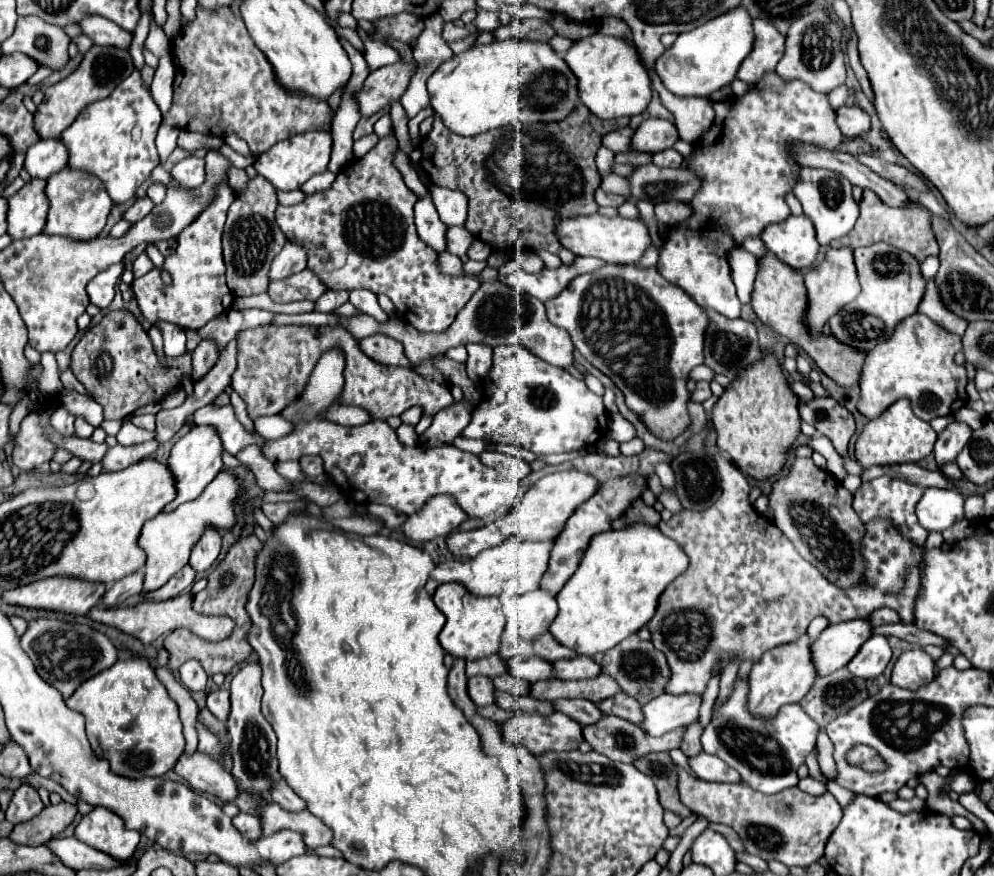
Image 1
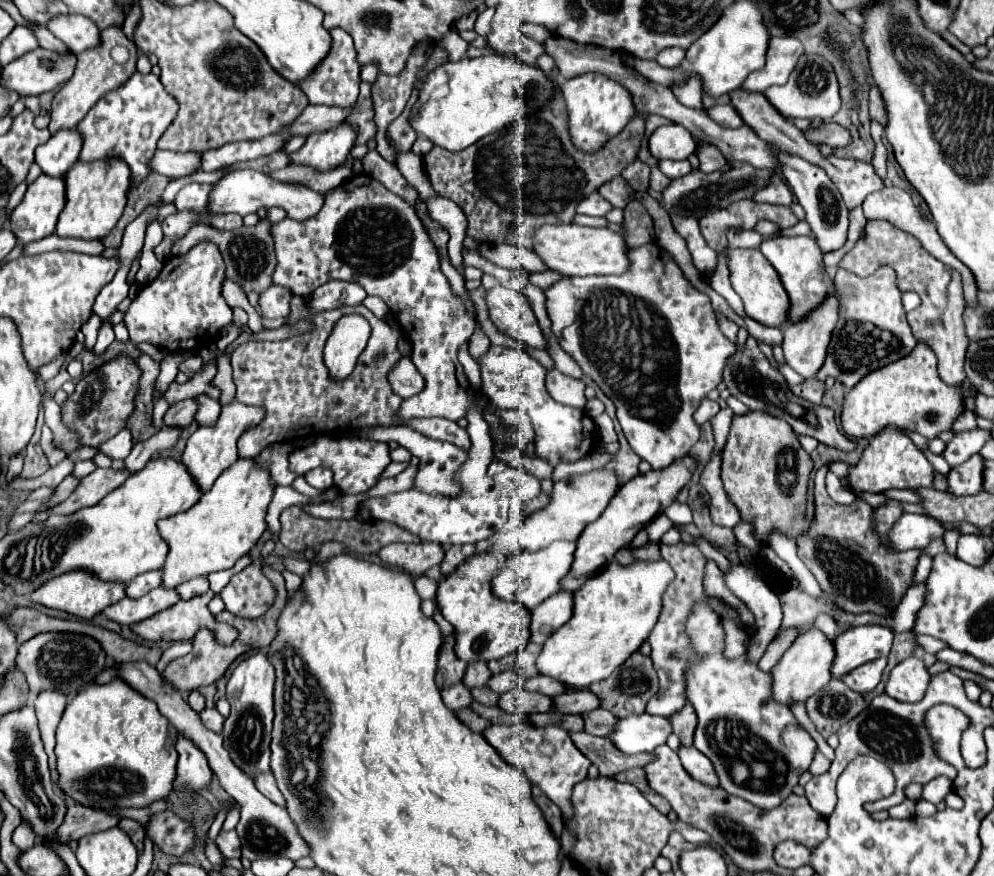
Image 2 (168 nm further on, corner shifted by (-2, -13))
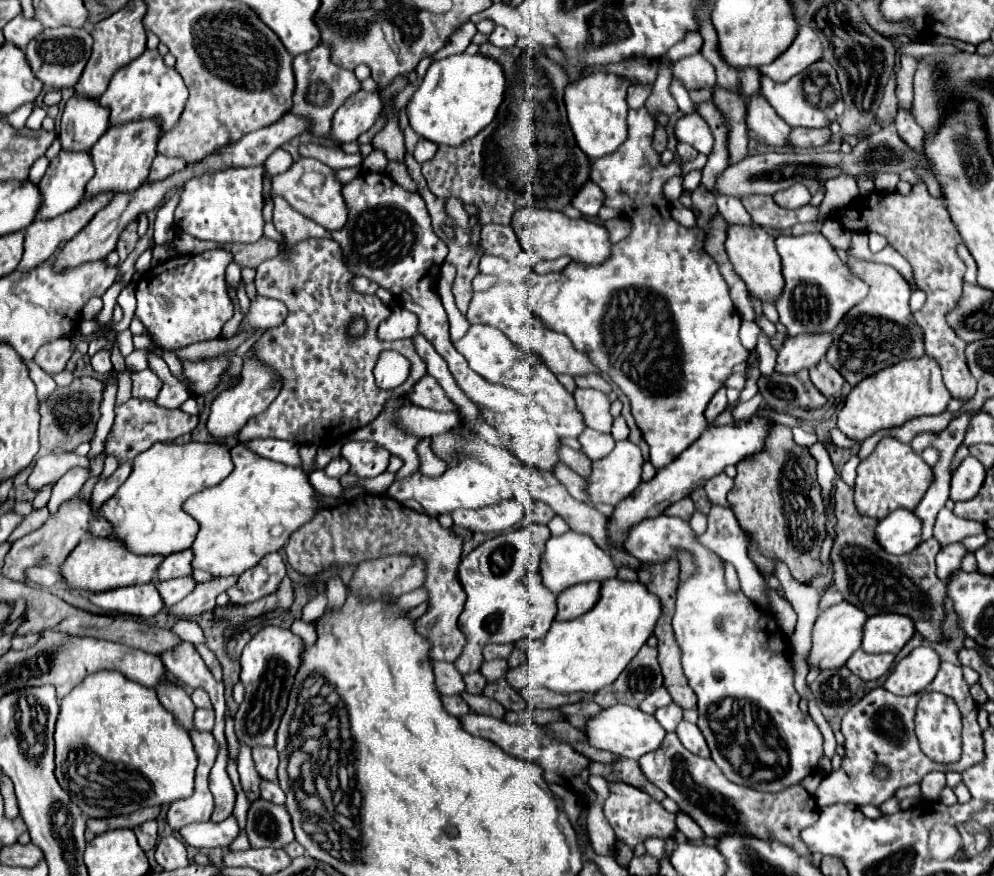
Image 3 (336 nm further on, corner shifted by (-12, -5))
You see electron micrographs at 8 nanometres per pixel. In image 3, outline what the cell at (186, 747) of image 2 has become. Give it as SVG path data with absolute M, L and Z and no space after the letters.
M172 682L168 684L160 684L156 688L160 702L164 704L164 708L168 708L176 722L186 730L186 732L194 732L196 728L192 728L192 714L196 712L196 706L192 704L188 692L182 686L174 686Z

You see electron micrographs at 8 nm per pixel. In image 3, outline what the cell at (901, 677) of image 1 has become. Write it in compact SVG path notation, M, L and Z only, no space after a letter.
M918 646L914 648L906 658L902 658L888 680L884 682L884 688L898 696L912 696L916 692L922 692L936 676L940 668L940 656L930 646Z

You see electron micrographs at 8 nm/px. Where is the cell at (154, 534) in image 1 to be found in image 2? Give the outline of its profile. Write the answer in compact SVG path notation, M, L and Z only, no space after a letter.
M240 458L218 476L210 492L206 492L190 510L162 518L158 528L170 548L162 568L162 586L172 590L190 578L228 570L238 558L248 554L266 530L266 510L276 486L268 468L254 464L254 460Z

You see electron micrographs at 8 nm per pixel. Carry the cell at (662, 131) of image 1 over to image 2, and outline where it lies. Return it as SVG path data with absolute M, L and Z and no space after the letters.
M666 124L654 130L648 140L650 152L654 158L670 158L670 160L688 160L696 150L694 136L680 124Z

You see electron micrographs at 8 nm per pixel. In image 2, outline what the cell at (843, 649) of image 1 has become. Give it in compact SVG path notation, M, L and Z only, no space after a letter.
M880 624L856 626L842 632L836 640L836 660L832 668L832 676L840 678L854 668L872 662L876 658L886 658L890 654L894 640L894 632Z

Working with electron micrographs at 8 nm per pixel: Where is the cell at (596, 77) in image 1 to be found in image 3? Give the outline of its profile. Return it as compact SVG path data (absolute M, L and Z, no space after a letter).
M582 74L574 82L566 86L564 102L568 110L568 122L572 126L576 144L588 154L590 160L596 160L604 154L614 152L628 136L628 104L626 104L626 92L630 82L616 76L616 74Z

